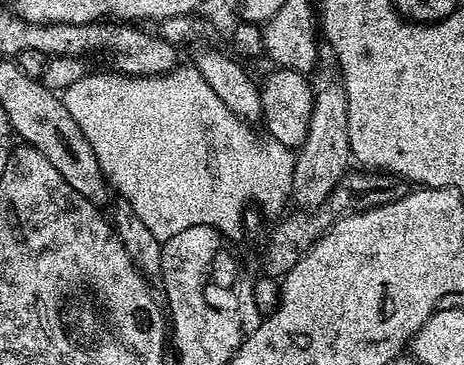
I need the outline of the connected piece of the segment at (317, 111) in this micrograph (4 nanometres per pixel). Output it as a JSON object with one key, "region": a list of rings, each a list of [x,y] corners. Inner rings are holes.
{"region":[[[334,80],[327,86],[317,87],[310,127],[302,145],[296,150],[291,188],[293,201],[298,201],[299,207],[309,208],[325,202],[327,196],[347,173],[348,150],[343,145],[346,143],[348,143],[348,100],[341,81]]]}

